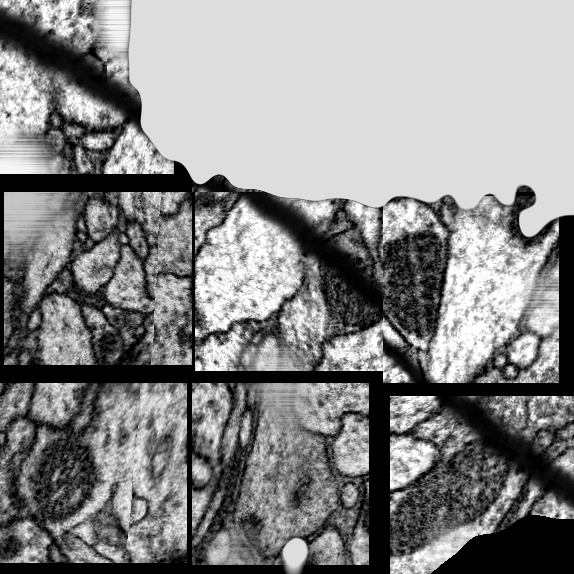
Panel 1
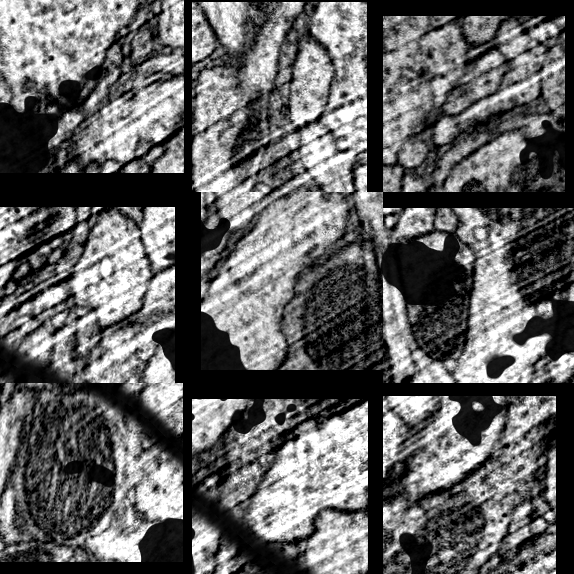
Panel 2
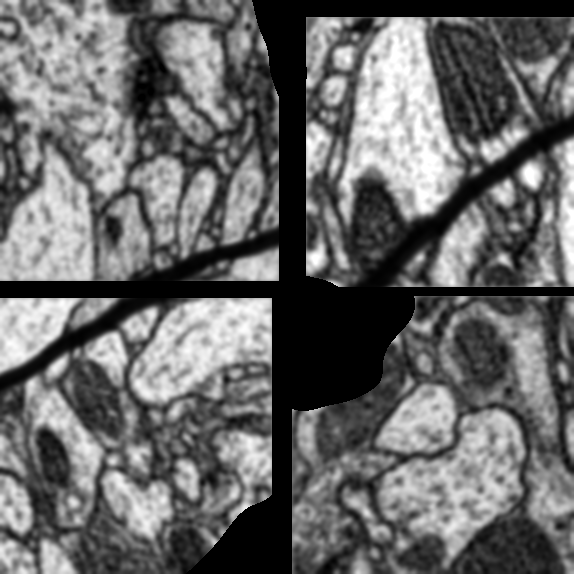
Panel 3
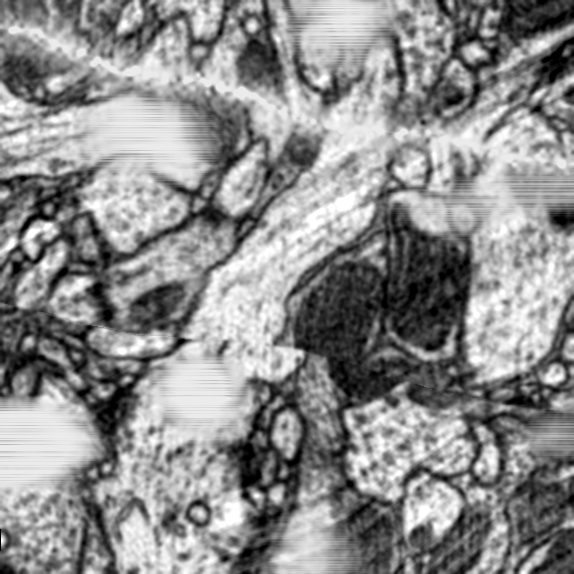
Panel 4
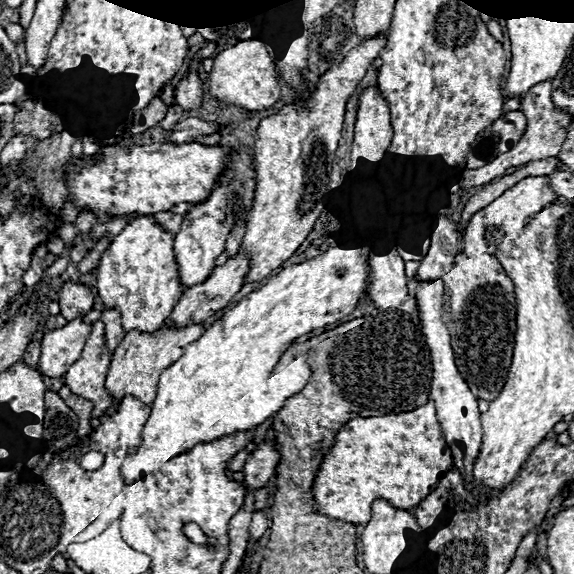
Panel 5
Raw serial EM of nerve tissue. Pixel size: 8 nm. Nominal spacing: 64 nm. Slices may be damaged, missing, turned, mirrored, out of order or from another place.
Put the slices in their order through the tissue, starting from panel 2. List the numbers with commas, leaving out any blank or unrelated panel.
2, 5, 1, 3, 4

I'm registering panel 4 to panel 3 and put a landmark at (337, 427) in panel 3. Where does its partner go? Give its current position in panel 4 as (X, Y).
(481, 536)

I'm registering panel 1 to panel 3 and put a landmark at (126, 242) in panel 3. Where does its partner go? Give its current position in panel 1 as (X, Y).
(168, 242)

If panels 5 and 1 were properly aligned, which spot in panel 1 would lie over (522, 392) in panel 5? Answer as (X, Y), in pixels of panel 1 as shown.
(453, 330)

